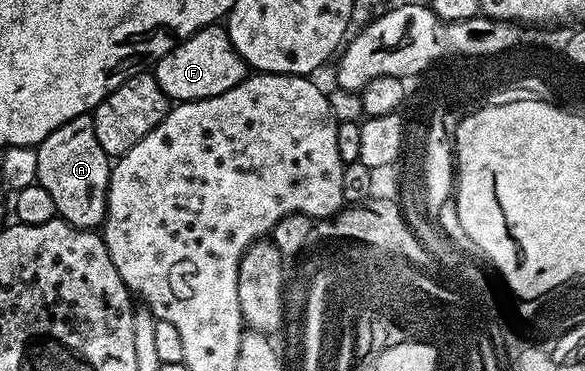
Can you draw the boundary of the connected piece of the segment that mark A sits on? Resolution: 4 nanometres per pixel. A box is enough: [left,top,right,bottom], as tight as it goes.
[35,113,112,230]

